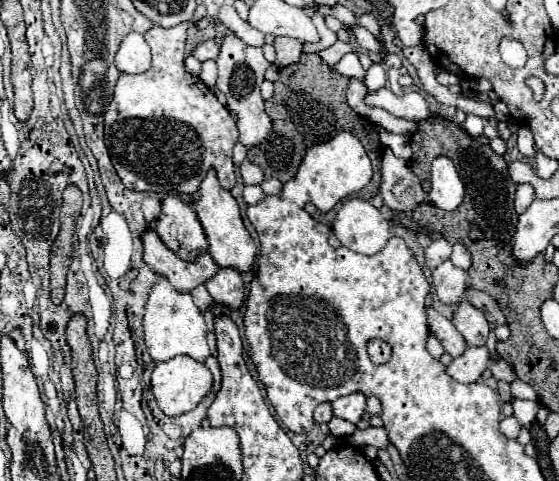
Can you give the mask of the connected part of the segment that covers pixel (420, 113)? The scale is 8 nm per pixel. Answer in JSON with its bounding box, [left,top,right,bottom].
[366,88,438,122]

